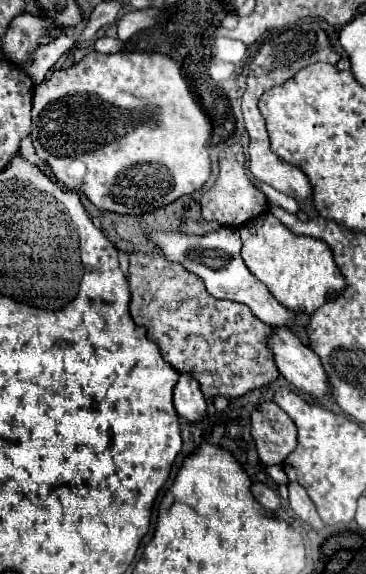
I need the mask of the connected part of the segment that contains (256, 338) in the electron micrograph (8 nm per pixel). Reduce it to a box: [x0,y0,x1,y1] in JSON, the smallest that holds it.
[128,250,280,398]

